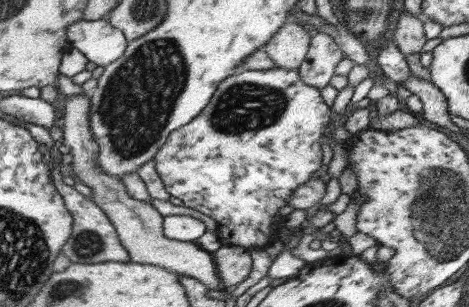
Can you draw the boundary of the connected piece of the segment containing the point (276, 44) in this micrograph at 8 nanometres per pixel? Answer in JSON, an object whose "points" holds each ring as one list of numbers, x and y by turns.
{"points":[[290,21,265,43,264,51,276,68,297,70,308,53,312,33,308,26]]}

